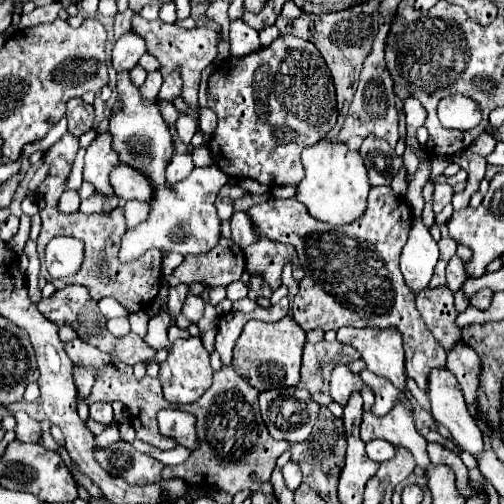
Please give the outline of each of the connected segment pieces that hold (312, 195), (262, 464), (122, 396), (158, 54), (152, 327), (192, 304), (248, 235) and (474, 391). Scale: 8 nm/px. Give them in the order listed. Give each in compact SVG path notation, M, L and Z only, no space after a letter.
M320 140L318 144L304 148L302 164L304 164L306 176L298 184L296 200L306 206L312 218L326 224L342 226L364 216L370 182L368 182L366 166L356 150L350 150L342 142Z
M224 366L220 372L214 374L212 386L204 392L200 400L184 404L180 408L198 418L196 430L200 438L200 448L194 450L180 466L164 466L164 480L180 478L190 486L198 484L230 494L236 494L240 490L254 492L260 488L262 482L270 480L278 456L290 448L288 442L276 442L266 432L266 424L262 424L258 408L258 390L250 384L244 384L244 380L234 372L232 366Z
M78 338L72 340L72 342L68 342L68 356L74 362L98 368L98 372L100 372L98 384L94 384L92 394L88 398L88 404L92 404L92 402L124 402L126 408L128 408L128 412L130 412L130 420L132 420L132 426L136 430L136 436L140 440L148 440L148 444L152 444L152 446L156 446L156 444L168 444L168 438L160 436L158 426L156 426L156 414L160 412L160 408L166 408L166 400L162 396L162 388L160 388L158 378L144 378L144 380L136 382L136 378L132 374L132 366L122 364L120 360L114 360L114 356L106 356L106 352L102 354L98 348L94 348L94 346L78 340Z
M140 14L132 16L132 32L142 36L146 42L146 52L152 54L162 62L162 76L168 76L174 68L182 68L182 78L184 78L184 88L182 88L182 98L190 104L190 116L196 120L198 112L198 84L200 84L200 74L202 70L212 64L216 58L216 42L218 42L218 32L210 28L192 28L192 30L182 30L174 24L164 24L162 20L146 22Z
M157 314L149 320L148 331L144 341L154 350L168 350L170 340L168 340L168 328L170 328L170 316L168 314Z
M188 294L184 306L182 306L182 314L186 318L190 318L192 322L198 322L204 314L204 300L202 296L194 296L194 294Z
M234 212L230 218L232 224L232 242L238 244L240 248L246 248L250 244L256 242L256 234L254 228L250 224L250 218L246 218L246 212Z
M462 342L462 348L448 352L446 368L458 378L466 404L478 410L478 386L480 386L480 372L482 372L478 354L468 344Z

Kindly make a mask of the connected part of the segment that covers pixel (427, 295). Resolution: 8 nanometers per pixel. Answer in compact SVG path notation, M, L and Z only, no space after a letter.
M424 288L416 296L418 312L422 314L428 330L446 348L452 350L462 340L462 330L456 326L454 296L448 288Z

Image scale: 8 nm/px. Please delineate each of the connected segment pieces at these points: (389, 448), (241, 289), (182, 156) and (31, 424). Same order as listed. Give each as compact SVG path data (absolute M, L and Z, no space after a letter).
M372 440L366 444L366 452L374 462L386 462L394 458L396 448L386 440Z
M238 280L238 282L234 282L234 284L230 284L228 288L226 288L226 292L228 292L228 300L232 300L232 302L236 302L236 300L240 300L240 298L246 298L246 294L248 294L248 288Z
M175 152L166 168L166 179L172 186L174 182L184 180L194 169L192 157L188 153Z
M16 412L16 440L23 443L37 443L41 437L40 424L36 420L32 420L26 412Z

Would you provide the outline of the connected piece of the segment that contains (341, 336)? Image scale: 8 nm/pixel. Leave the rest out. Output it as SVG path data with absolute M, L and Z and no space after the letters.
M340 328L336 338L356 348L368 370L406 390L402 334L396 328Z

